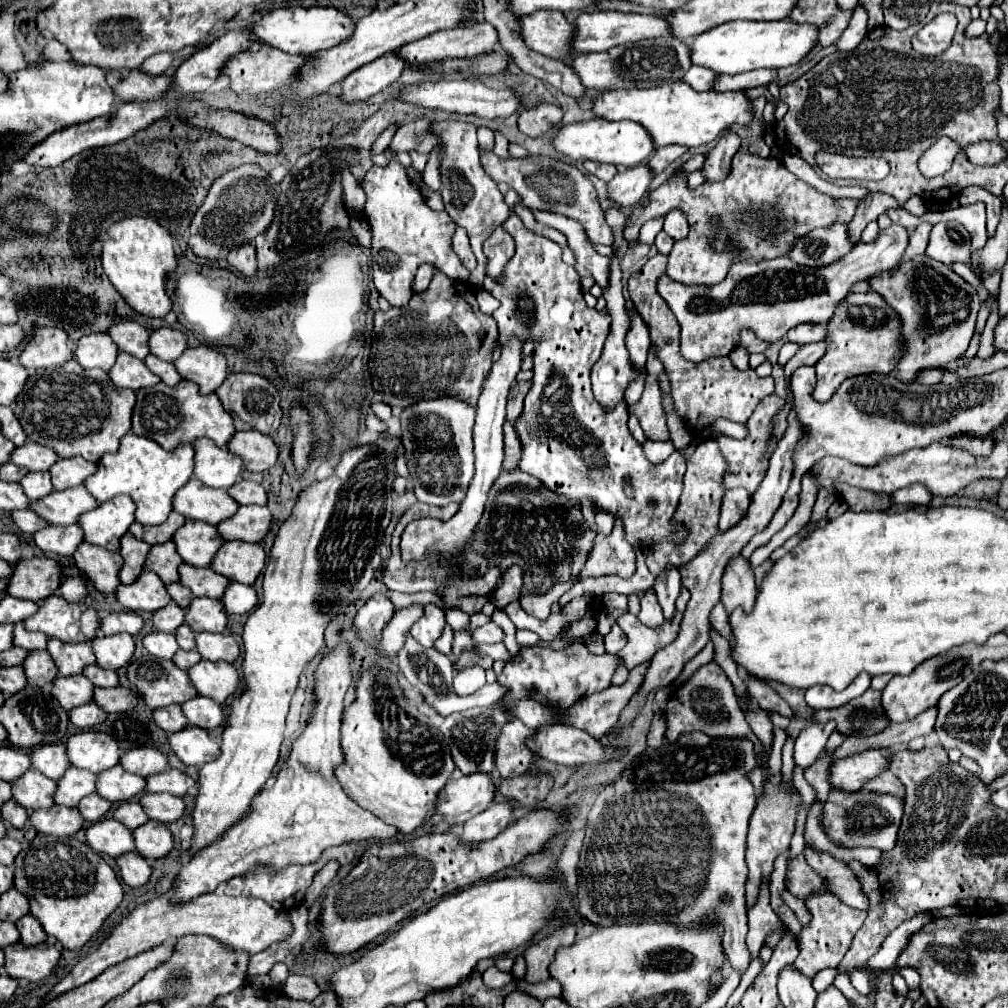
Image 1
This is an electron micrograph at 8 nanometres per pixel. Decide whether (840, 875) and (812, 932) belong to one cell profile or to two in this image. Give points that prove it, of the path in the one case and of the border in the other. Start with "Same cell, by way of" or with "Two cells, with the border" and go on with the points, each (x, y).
Two cells, with the border (824, 888), (826, 888), (828, 892), (831, 892), (833, 895), (835, 895), (835, 897), (838, 897), (845, 905), (866, 912)

